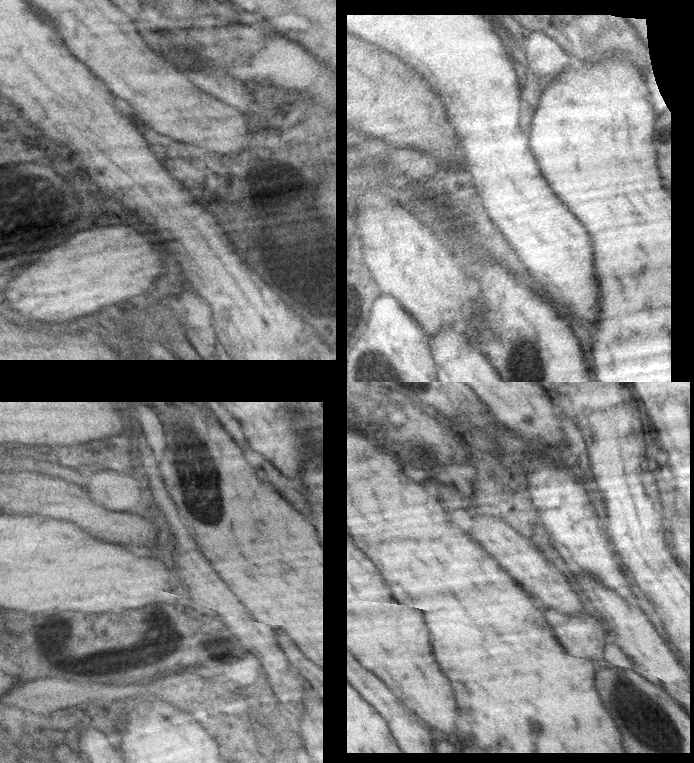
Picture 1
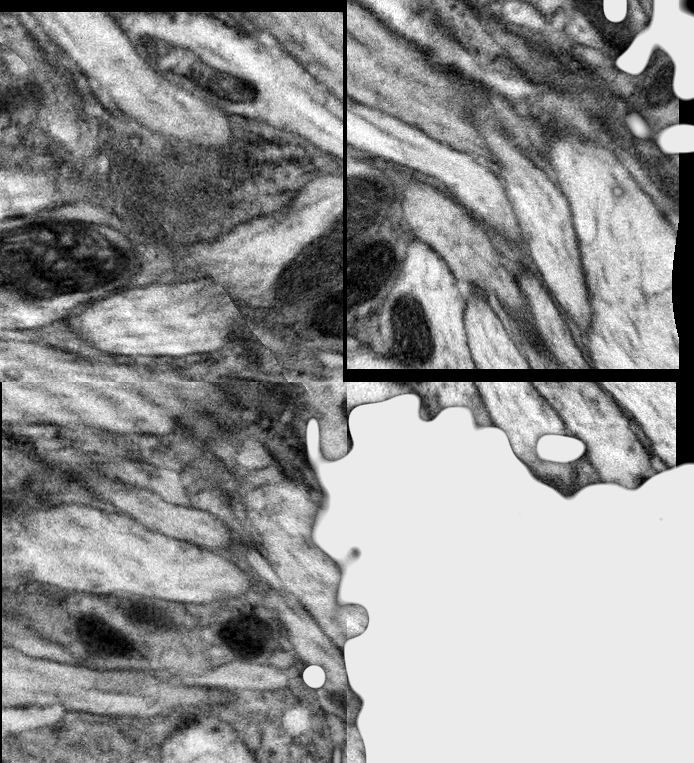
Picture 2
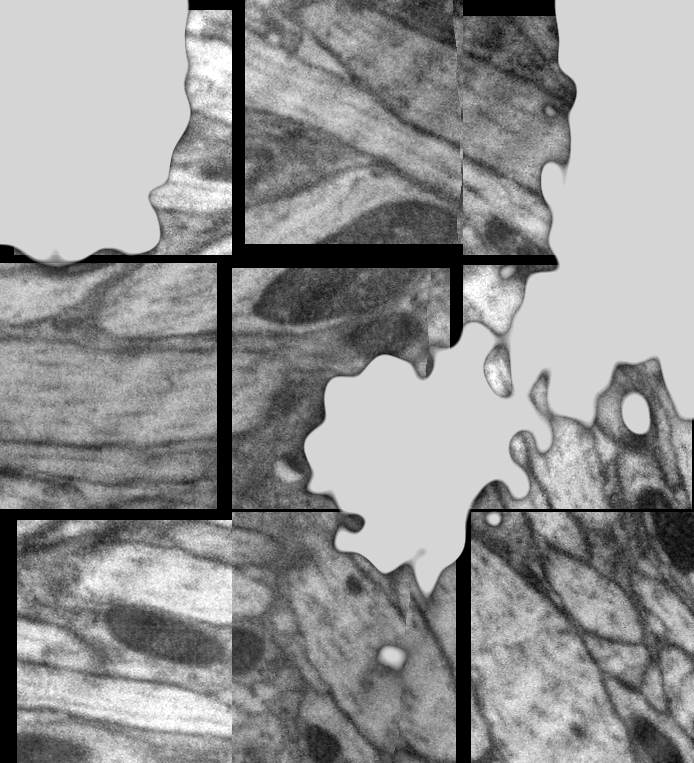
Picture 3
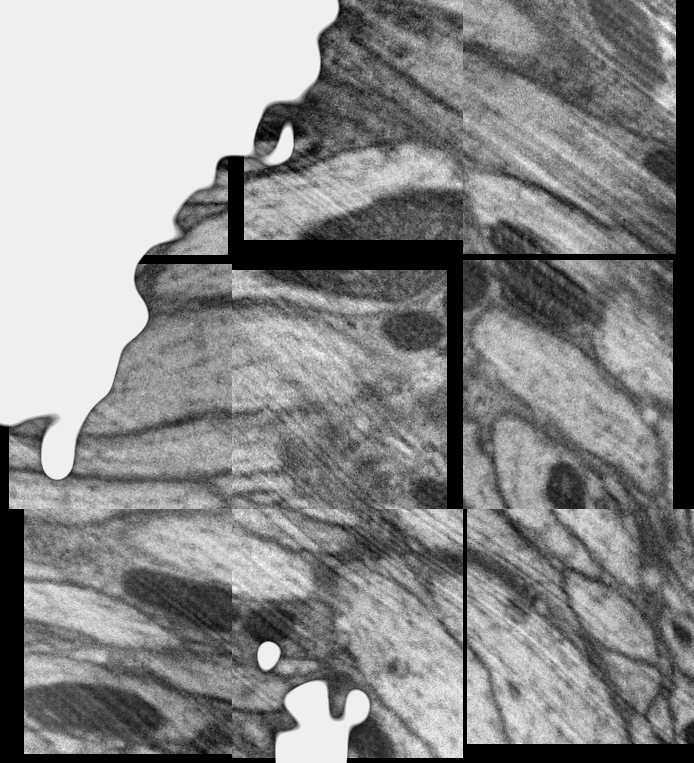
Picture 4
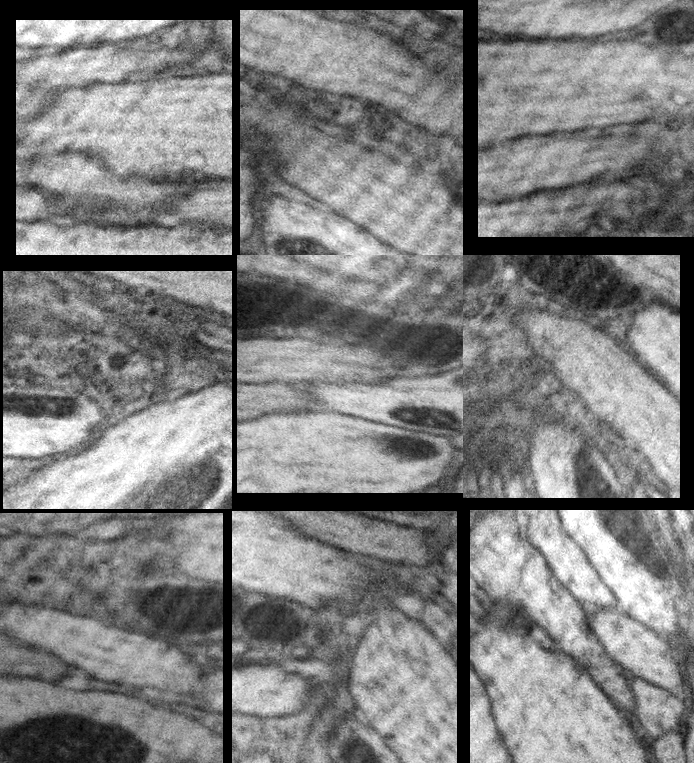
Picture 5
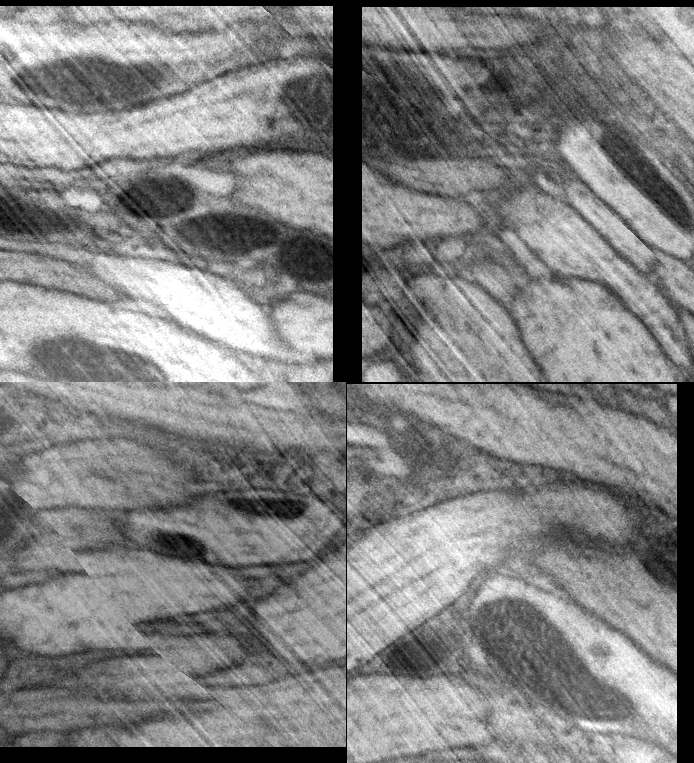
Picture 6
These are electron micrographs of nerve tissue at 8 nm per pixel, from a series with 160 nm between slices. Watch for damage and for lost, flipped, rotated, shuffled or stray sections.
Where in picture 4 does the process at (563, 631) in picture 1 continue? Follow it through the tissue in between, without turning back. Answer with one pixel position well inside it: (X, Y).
(638, 685)

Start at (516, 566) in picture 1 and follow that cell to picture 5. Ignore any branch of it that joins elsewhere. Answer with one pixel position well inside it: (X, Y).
(634, 647)

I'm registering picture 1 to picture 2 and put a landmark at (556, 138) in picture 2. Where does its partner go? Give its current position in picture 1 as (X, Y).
(575, 169)

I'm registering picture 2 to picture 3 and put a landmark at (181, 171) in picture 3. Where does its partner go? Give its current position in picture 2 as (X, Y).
(158, 148)

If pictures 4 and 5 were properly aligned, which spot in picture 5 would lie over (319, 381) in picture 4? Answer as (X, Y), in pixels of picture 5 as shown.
(582, 100)

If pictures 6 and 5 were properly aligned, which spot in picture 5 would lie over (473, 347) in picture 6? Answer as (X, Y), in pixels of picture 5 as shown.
(437, 715)

